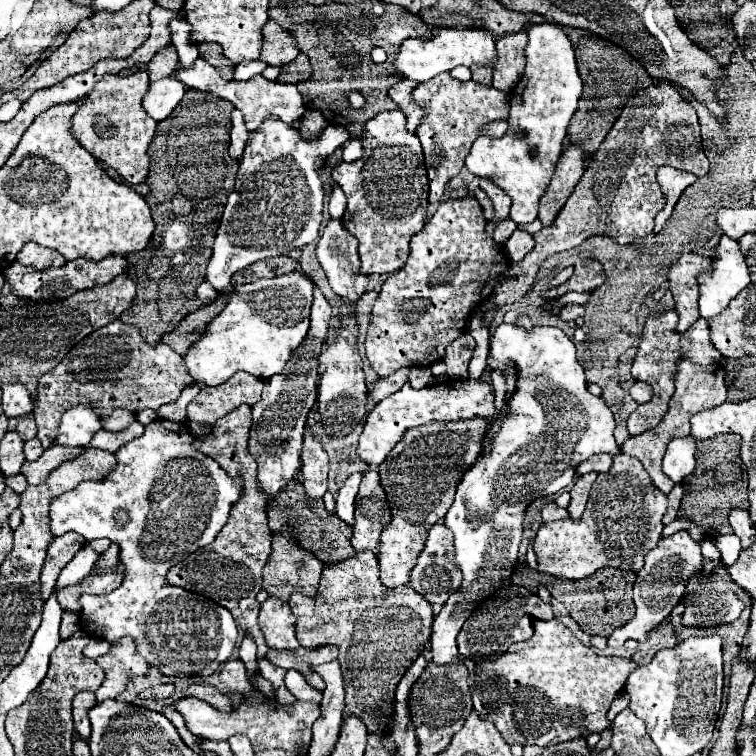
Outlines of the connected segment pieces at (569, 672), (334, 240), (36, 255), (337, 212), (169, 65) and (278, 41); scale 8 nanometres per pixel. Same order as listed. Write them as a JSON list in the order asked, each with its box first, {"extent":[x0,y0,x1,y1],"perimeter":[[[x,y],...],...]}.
[{"extent":[468,618,638,746],"perimeter":[[[554,618],[548,622],[534,622],[534,636],[512,644],[500,658],[478,662],[474,672],[468,676],[468,686],[476,714],[482,720],[492,722],[506,744],[552,746],[570,738],[586,738],[588,734],[608,730],[612,726],[608,720],[610,704],[622,694],[626,678],[636,670],[636,666],[638,664],[628,658],[596,654],[592,648],[576,640],[574,634]]]},{"extent":[316,220,368,302],"perimeter":[[[328,220],[324,226],[316,256],[336,294],[356,302],[366,292],[368,276],[358,274],[358,240],[340,220]]]},{"extent":[16,242,66,270],"perimeter":[[[28,242],[16,256],[16,260],[20,264],[26,264],[26,266],[34,266],[38,270],[44,270],[44,268],[62,268],[66,264],[66,258],[62,254],[58,254],[56,250],[52,248],[46,248],[46,246],[40,246],[40,244],[34,244],[34,242]]]},{"extent":[329,188,347,219],"perimeter":[[[334,188],[329,195],[329,214],[331,218],[341,219],[346,211],[347,199],[341,188]]]},{"extent":[146,46,178,82],"perimeter":[[[166,46],[166,50],[160,50],[150,64],[146,64],[146,70],[150,74],[150,82],[160,80],[164,76],[172,76],[178,70],[178,54],[174,46]]]},{"extent":[260,20,300,66],"perimeter":[[[268,20],[262,28],[262,52],[260,60],[270,66],[284,66],[286,62],[292,62],[300,50],[294,44],[294,38],[280,28],[276,22]]]}]

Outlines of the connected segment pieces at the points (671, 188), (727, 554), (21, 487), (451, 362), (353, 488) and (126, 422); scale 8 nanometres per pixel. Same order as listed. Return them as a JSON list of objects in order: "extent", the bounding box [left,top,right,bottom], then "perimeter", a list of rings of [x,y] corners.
[{"extent":[654,166,696,232],"perimeter":[[[662,166],[662,168],[658,170],[658,176],[656,176],[656,178],[658,178],[658,184],[660,184],[664,196],[666,196],[666,206],[664,206],[664,210],[658,212],[658,216],[656,216],[656,226],[654,226],[654,232],[660,232],[662,226],[664,226],[664,222],[670,218],[670,214],[672,214],[678,198],[682,196],[682,192],[684,192],[690,184],[696,182],[696,178],[694,178],[694,174],[690,174],[690,172],[674,170],[674,168],[670,168],[670,166]]]},{"extent":[714,534,742,568],"perimeter":[[[726,534],[726,536],[718,536],[718,538],[714,540],[714,544],[716,544],[716,548],[718,548],[720,554],[722,554],[722,564],[724,564],[726,568],[730,568],[730,566],[738,560],[738,554],[740,554],[740,550],[742,550],[740,540],[738,540],[734,534]]]},{"extent":[5,474,28,494],"perimeter":[[[16,474],[16,476],[6,477],[5,484],[6,486],[10,486],[12,490],[16,490],[18,494],[22,494],[22,492],[26,490],[26,486],[28,486],[24,474]]]},{"extent":[444,332,474,380],"perimeter":[[[464,332],[460,334],[454,342],[448,344],[446,348],[446,354],[444,354],[444,364],[448,368],[448,378],[452,380],[466,380],[468,378],[468,362],[472,358],[472,352],[474,352],[474,338]]]},{"extent":[336,472,362,526],"perimeter":[[[360,472],[350,474],[344,480],[344,484],[342,484],[342,488],[338,490],[338,496],[336,496],[336,516],[342,518],[350,526],[354,522],[354,498],[356,498],[356,492],[358,492],[358,486],[360,486],[360,478],[362,478]]]},{"extent":[100,408,136,432],"perimeter":[[[116,408],[116,410],[112,410],[112,414],[100,418],[100,422],[106,424],[106,430],[108,430],[108,432],[122,432],[122,430],[126,430],[134,420],[136,420],[136,414],[130,412],[130,410],[122,410],[122,408]]]}]

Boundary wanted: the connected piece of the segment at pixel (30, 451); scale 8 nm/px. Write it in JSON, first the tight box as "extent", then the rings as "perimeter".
{"extent":[24,438,44,460],"perimeter":[[[32,438],[32,440],[26,440],[24,442],[24,456],[26,460],[38,460],[42,456],[44,448],[42,448],[42,442],[38,442],[38,438]]]}

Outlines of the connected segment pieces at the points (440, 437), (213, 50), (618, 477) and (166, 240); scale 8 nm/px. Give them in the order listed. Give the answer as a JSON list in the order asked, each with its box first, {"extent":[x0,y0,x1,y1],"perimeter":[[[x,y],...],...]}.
[{"extent":[378,416,488,588],"perimeter":[[[480,416],[470,418],[470,420],[458,420],[458,422],[428,422],[428,424],[406,430],[402,440],[390,452],[390,456],[378,466],[380,484],[382,484],[382,490],[386,492],[386,500],[392,512],[392,520],[390,524],[384,526],[380,534],[380,546],[378,546],[380,580],[384,586],[396,588],[408,582],[408,574],[414,568],[418,554],[422,552],[430,526],[442,520],[448,508],[452,506],[456,486],[460,484],[466,470],[472,468],[474,462],[478,460],[478,454],[482,452],[482,438],[486,432],[488,432],[488,424]]]},{"extent":[198,44,234,80],"perimeter":[[[198,44],[199,56],[210,62],[215,68],[220,68],[220,75],[226,80],[233,80],[232,68],[234,64],[223,54],[222,47],[219,44]]]},{"extent":[534,454,668,578],"perimeter":[[[618,454],[608,472],[598,474],[592,484],[586,510],[578,522],[558,520],[542,524],[534,550],[538,570],[562,578],[586,578],[600,568],[622,568],[638,572],[646,554],[662,538],[662,516],[668,508],[668,496],[662,494],[646,474],[642,462]]]},{"extent":[120,90,238,344],"perimeter":[[[188,90],[182,102],[174,108],[174,114],[158,122],[156,138],[150,144],[150,152],[148,152],[150,174],[146,178],[150,192],[146,194],[146,202],[152,210],[156,230],[150,238],[150,244],[144,250],[126,256],[128,276],[136,284],[136,298],[130,310],[126,310],[120,316],[124,324],[136,326],[148,344],[160,342],[160,336],[174,330],[174,326],[180,322],[182,316],[202,306],[194,294],[196,294],[196,288],[204,282],[204,272],[212,254],[214,234],[216,234],[226,198],[234,190],[234,178],[238,172],[238,160],[228,154],[232,108],[234,106],[230,102],[214,94]]]}]

